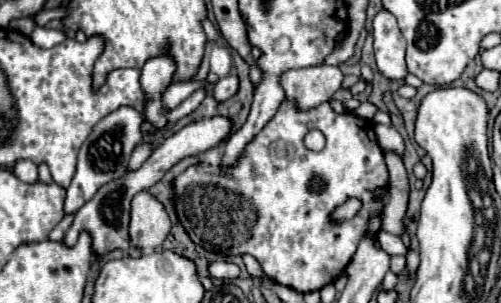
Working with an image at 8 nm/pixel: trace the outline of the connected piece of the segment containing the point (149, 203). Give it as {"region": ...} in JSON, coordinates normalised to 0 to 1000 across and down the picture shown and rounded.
{"region":[[[279,630],[263,657],[259,696],[259,802],[283,828],[319,815],[339,762],[339,723],[323,670],[295,630]]]}

